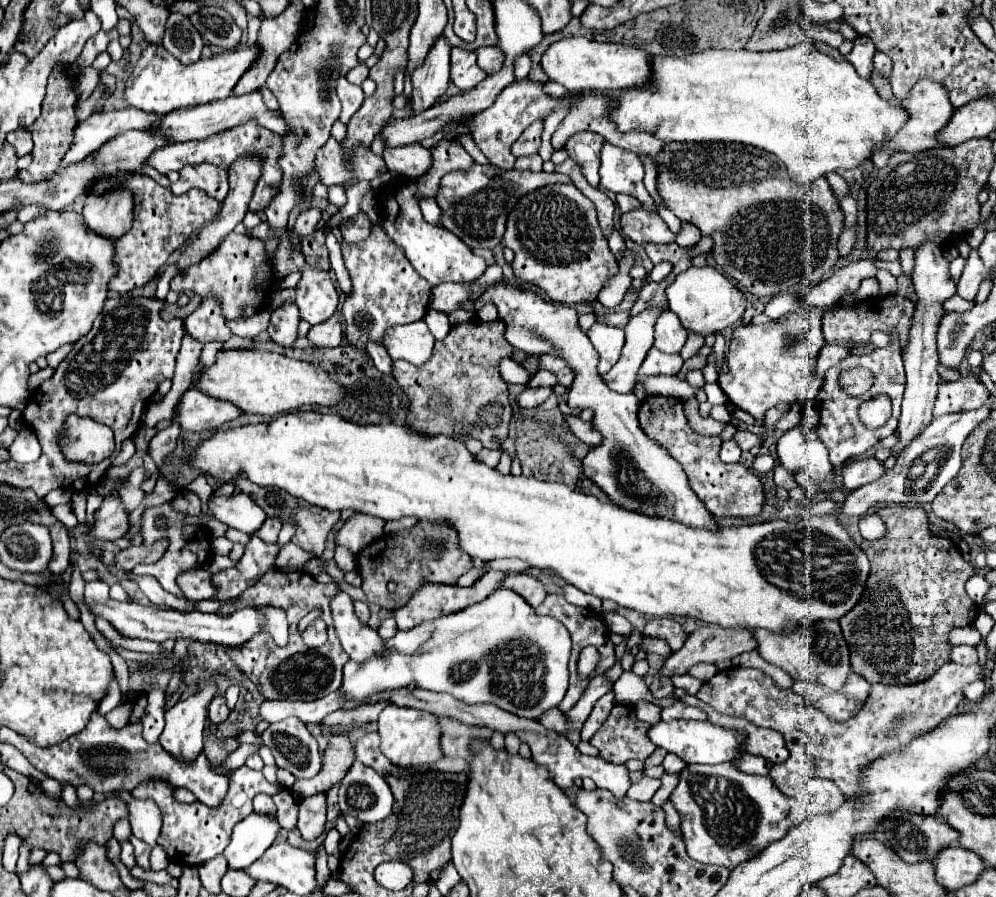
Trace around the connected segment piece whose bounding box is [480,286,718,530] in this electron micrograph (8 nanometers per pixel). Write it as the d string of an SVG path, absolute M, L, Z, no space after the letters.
M508 286L490 288L482 298L482 304L494 302L498 306L498 314L506 324L506 340L526 352L526 354L546 354L556 350L568 366L576 372L572 390L568 394L568 404L576 408L592 408L596 412L594 426L602 432L604 442L596 446L584 460L584 474L596 482L614 504L642 512L648 516L664 516L678 522L684 522L692 528L708 528L716 530L718 524L714 522L712 514L702 506L698 496L688 484L688 478L682 466L670 458L662 446L650 440L638 424L638 408L640 400L630 394L612 392L596 372L598 354L588 340L588 336L578 326L578 314L574 308L564 304L554 304L544 300L542 294L534 290L514 290Z

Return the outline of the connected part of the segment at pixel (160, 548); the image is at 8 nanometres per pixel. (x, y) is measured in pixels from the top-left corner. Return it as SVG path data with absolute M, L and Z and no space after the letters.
M158 540L150 546L146 546L146 544L130 546L116 556L116 566L118 566L118 570L126 570L126 568L134 568L136 564L142 564L142 562L152 564L158 558L162 558L162 552L166 552L166 540Z

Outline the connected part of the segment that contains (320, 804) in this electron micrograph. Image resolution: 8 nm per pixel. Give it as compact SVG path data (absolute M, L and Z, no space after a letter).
M316 794L310 798L304 798L300 802L298 810L298 830L304 840L316 840L324 832L326 824L326 796Z

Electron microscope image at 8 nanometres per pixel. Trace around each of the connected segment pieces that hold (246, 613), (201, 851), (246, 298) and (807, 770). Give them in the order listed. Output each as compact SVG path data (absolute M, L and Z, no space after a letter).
M102 580L86 582L86 606L92 610L94 616L104 616L118 632L122 632L128 638L140 638L140 640L178 640L178 638L190 638L203 643L220 644L220 646L234 646L244 644L250 636L254 636L260 630L266 630L274 636L276 644L288 642L288 628L286 628L286 614L282 610L274 608L244 608L236 614L222 618L217 613L202 613L195 610L192 613L182 613L178 610L156 610L152 606L142 606L138 602L116 602L108 598L108 584Z
M242 766L238 770L234 770L234 774L228 774L230 778L230 788L226 798L222 800L222 804L218 808L208 808L200 802L194 804L180 804L176 800L172 800L172 786L166 780L158 780L152 778L150 782L142 782L132 790L134 798L152 798L158 808L162 810L164 816L164 828L160 832L158 838L158 846L164 848L164 852L168 854L168 858L176 864L184 864L184 866L202 866L204 862L212 860L214 856L218 856L230 842L230 830L252 812L252 798L260 792L274 796L278 792L282 792L280 784L270 784L262 772L250 770L248 766Z
M230 232L214 254L206 256L202 262L190 266L182 274L176 274L170 282L170 288L176 292L188 292L190 290L190 292L198 294L200 298L216 296L216 300L222 306L226 320L248 318L248 316L260 312L264 308L264 302L266 302L266 289L260 289L254 284L256 266L273 276L272 267L268 266L268 258L264 252L264 242L236 234L236 232Z
M948 662L944 664L930 680L908 684L908 686L888 686L888 684L872 684L872 692L862 706L862 710L846 720L834 722L826 718L822 712L808 716L806 700L790 690L780 690L764 672L754 668L728 668L716 672L708 682L698 690L698 698L722 714L746 718L756 726L772 728L780 732L786 740L786 748L790 758L782 764L774 764L770 770L770 778L776 788L786 796L796 796L798 788L802 788L806 778L826 778L832 780L846 798L850 798L858 790L858 778L862 766L866 762L876 760L890 750L904 748L916 734L930 730L944 722L948 716L956 714L960 702L964 700L962 688L970 682L980 680L980 664L962 666Z

